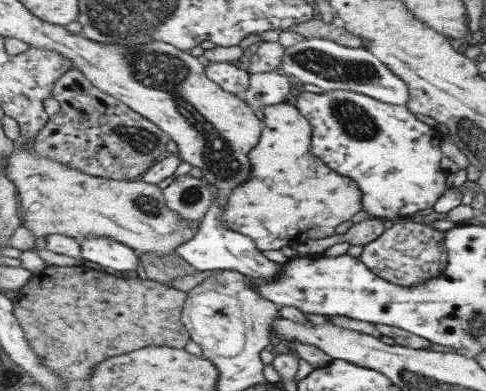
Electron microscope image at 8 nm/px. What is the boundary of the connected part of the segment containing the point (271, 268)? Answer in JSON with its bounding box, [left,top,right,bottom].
[176,186,285,281]

